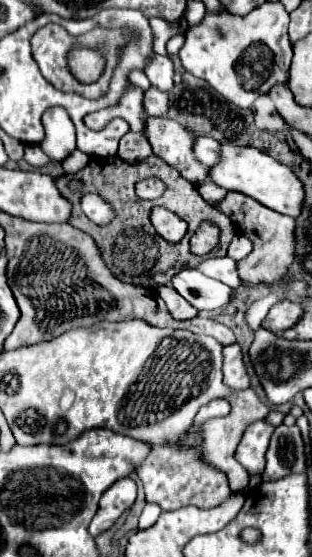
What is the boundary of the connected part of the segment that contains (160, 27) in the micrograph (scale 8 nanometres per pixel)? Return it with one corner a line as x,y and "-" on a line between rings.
153,18
149,20
151,22
151,28
153,28
153,36
155,36
155,44
153,44
153,50
161,56
167,56
167,50
165,50
165,44
179,32
179,24
175,22
175,26
167,26
167,22
163,22
161,18

